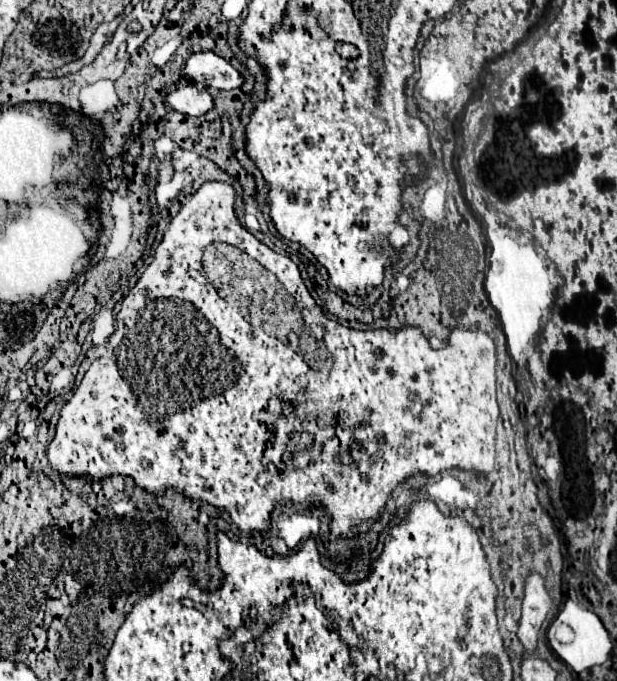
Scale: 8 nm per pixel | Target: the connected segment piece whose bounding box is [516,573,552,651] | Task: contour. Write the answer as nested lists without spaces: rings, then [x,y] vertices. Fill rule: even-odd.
[[[528,575],[526,581],[526,595],[522,601],[522,617],[520,617],[520,627],[516,631],[518,639],[524,643],[526,651],[534,651],[536,649],[536,641],[538,641],[538,631],[540,625],[544,623],[548,611],[550,611],[550,597],[546,593],[544,581],[540,575]]]

